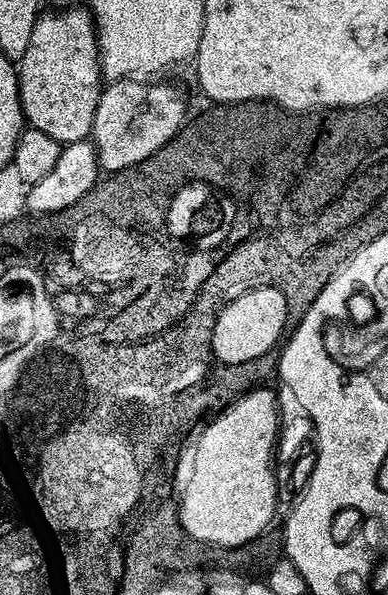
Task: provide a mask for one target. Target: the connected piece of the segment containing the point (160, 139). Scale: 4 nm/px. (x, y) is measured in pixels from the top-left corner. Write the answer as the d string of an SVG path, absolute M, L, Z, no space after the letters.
M133 79L106 84L95 107L91 140L97 149L98 166L106 174L131 169L155 155L180 133L186 124L185 101L173 85L136 85Z

